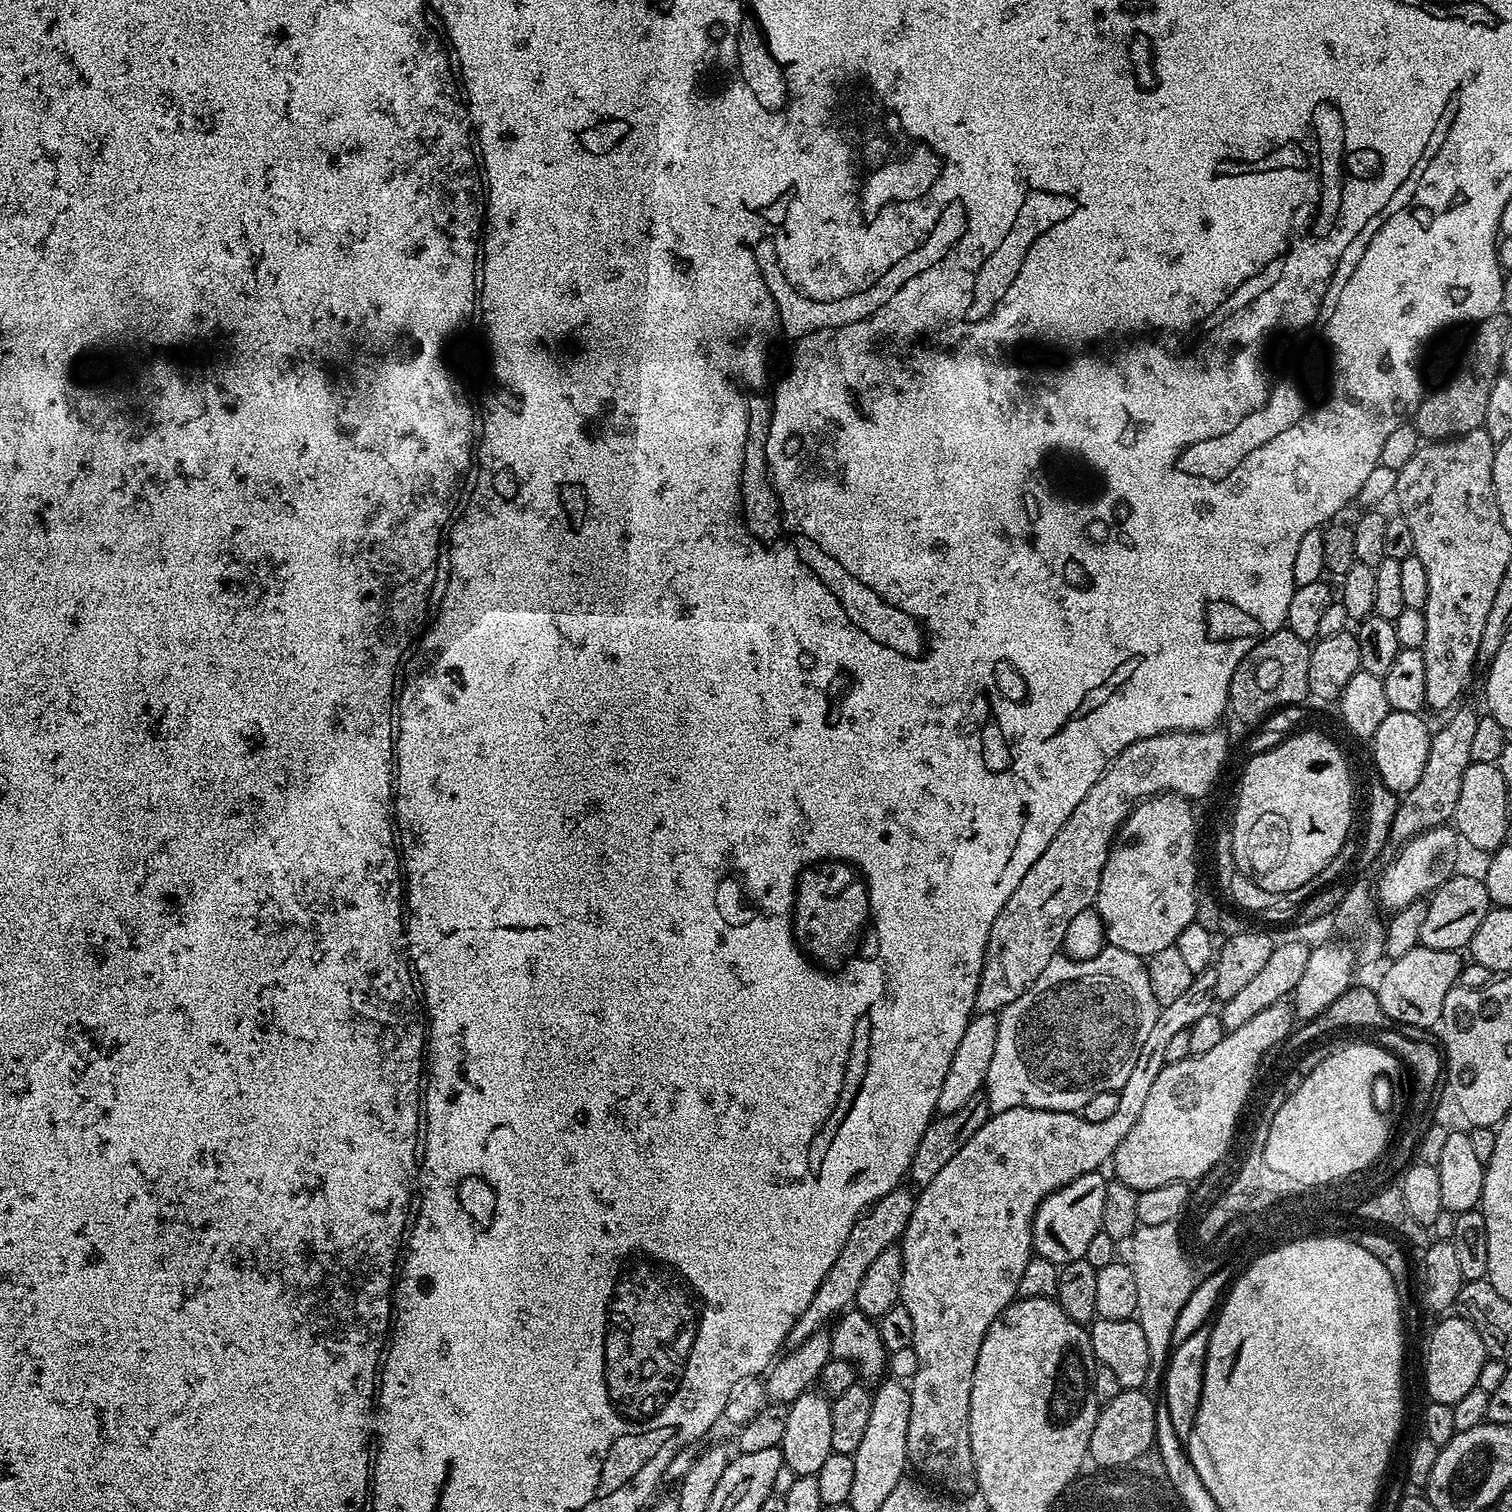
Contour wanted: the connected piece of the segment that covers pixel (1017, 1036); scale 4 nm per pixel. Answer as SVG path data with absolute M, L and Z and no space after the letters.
M1104 946L1096 957L1089 960L1074 960L1065 954L1058 954L1038 974L1033 984L1022 993L1012 1004L1007 1004L999 1012L997 1017L998 1038L995 1039L994 1055L991 1058L990 1070L987 1071L984 1094L993 1113L1005 1112L1014 1108L1046 1109L1051 1112L1074 1112L1079 1113L1094 1098L1096 1092L1119 1092L1126 1086L1130 1078L1130 1070L1138 1062L1138 1054L1142 1054L1142 1045L1156 1021L1158 1005L1154 998L1154 990L1150 990L1150 978L1148 977L1147 963L1141 957L1130 954L1121 948Z

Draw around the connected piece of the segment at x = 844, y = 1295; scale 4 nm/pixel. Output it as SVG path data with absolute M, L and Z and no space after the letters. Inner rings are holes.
M892 1188L885 1196L874 1201L864 1215L854 1222L850 1235L846 1237L846 1246L842 1246L838 1258L834 1258L834 1266L826 1270L826 1278L822 1278L822 1286L818 1286L814 1298L810 1298L810 1306L806 1306L798 1322L794 1322L787 1338L789 1345L806 1342L810 1334L821 1331L829 1322L835 1321L855 1301L858 1286L866 1275L866 1269L874 1263L874 1258L878 1258L882 1250L893 1247L903 1237L910 1222L910 1214L916 1205L916 1196L908 1193L906 1188Z

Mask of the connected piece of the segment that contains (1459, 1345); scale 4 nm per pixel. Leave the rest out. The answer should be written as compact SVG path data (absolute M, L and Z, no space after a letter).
M1455 1314L1437 1320L1440 1321L1429 1334L1428 1349L1424 1352L1424 1388L1431 1403L1453 1405L1476 1388L1478 1374L1482 1374L1482 1366L1490 1358L1486 1354L1486 1346L1482 1346L1482 1337L1470 1322Z

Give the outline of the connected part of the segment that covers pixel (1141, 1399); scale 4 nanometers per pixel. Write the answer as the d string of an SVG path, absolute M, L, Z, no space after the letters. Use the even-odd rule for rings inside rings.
M1125 1388L1110 1403L1103 1405L1094 1422L1094 1434L1090 1434L1087 1459L1092 1460L1105 1470L1121 1470L1128 1463L1134 1462L1139 1455L1146 1454L1156 1442L1154 1418L1156 1417L1156 1400L1149 1393L1138 1388Z

